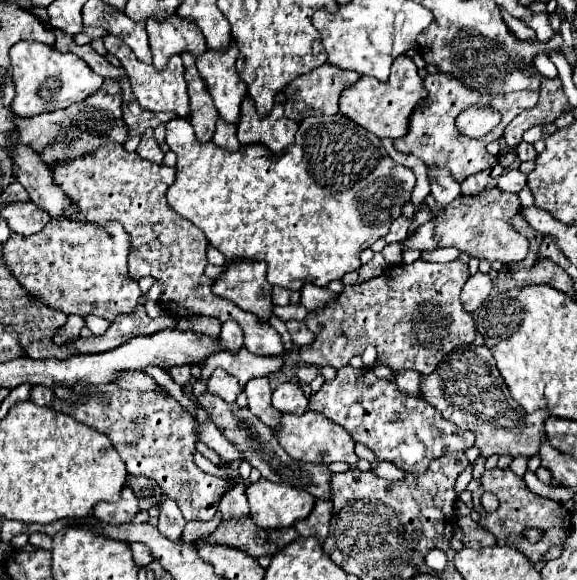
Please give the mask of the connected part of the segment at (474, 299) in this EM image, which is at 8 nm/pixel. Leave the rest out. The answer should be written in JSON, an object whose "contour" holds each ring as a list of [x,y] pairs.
{"contour":[[[475,273],[467,279],[465,287],[461,289],[461,303],[465,307],[465,311],[473,313],[483,301],[485,297],[489,295],[491,291],[491,277],[485,275],[485,273]]]}

